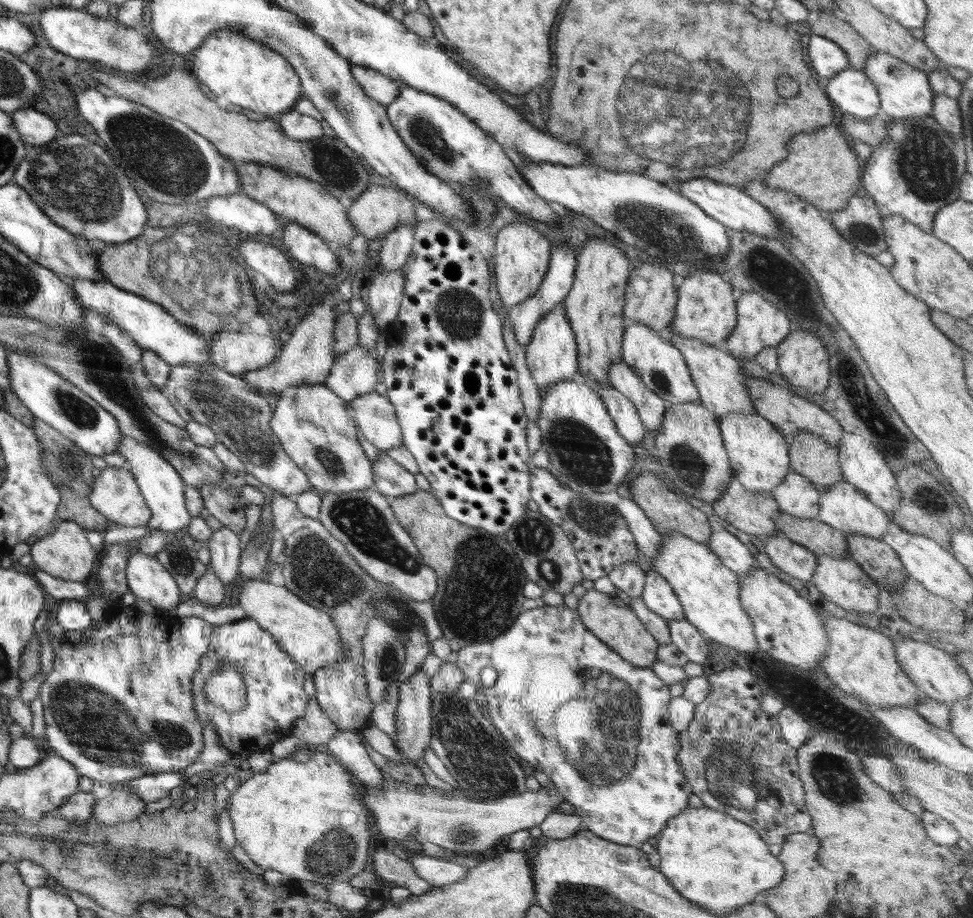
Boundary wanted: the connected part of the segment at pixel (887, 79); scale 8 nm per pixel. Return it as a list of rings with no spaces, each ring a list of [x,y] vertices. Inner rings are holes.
[[[876,51],[867,56],[862,72],[876,87],[880,96],[880,110],[888,118],[913,120],[914,117],[921,119],[926,115],[931,115],[935,93],[930,87],[927,74],[924,74],[923,71],[916,70],[916,68],[902,62],[900,58],[896,58],[893,54]]]

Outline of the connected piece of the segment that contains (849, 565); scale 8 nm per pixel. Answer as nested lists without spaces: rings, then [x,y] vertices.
[[[828,555],[816,557],[816,571],[812,575],[809,586],[818,590],[826,600],[848,613],[874,613],[878,609],[880,588],[868,577],[868,574],[852,559],[838,558]]]

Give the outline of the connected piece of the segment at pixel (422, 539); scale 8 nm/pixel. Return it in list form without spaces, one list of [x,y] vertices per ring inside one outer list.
[[[418,490],[414,494],[393,497],[389,501],[400,526],[408,531],[420,552],[424,565],[436,573],[438,590],[431,598],[434,612],[443,636],[449,640],[450,648],[457,652],[475,642],[488,642],[504,634],[524,611],[523,587],[528,582],[520,560],[508,545],[504,535],[494,535],[480,528],[466,526],[450,518],[440,506],[439,500],[430,492]]]

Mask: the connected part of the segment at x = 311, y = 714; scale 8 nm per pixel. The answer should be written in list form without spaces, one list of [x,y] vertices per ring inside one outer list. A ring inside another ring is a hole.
[[[310,697],[304,716],[295,722],[290,735],[296,736],[306,743],[318,745],[332,740],[338,731],[339,727],[328,718],[317,700]]]

